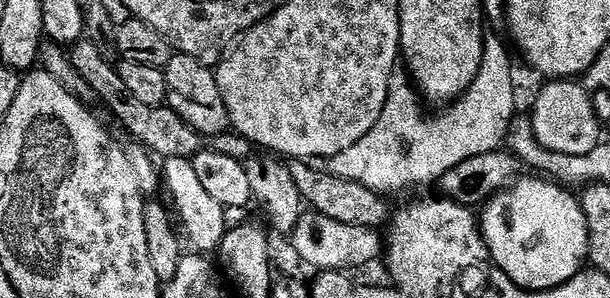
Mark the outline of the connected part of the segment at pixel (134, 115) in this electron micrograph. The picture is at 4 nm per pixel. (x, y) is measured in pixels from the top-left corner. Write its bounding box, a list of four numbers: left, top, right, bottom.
[70,39,205,159]

